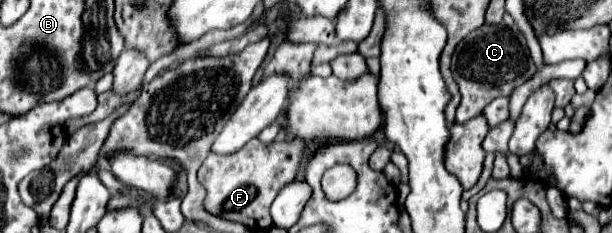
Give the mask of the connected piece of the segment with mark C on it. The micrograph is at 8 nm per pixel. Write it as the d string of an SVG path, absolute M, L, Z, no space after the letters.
M483 25L463 37L453 53L451 61L453 79L461 91L461 103L457 107L455 123L465 123L483 113L483 109L501 95L511 95L515 87L529 81L537 67L529 55L525 39L521 35L513 35L509 29L499 29L495 25Z

